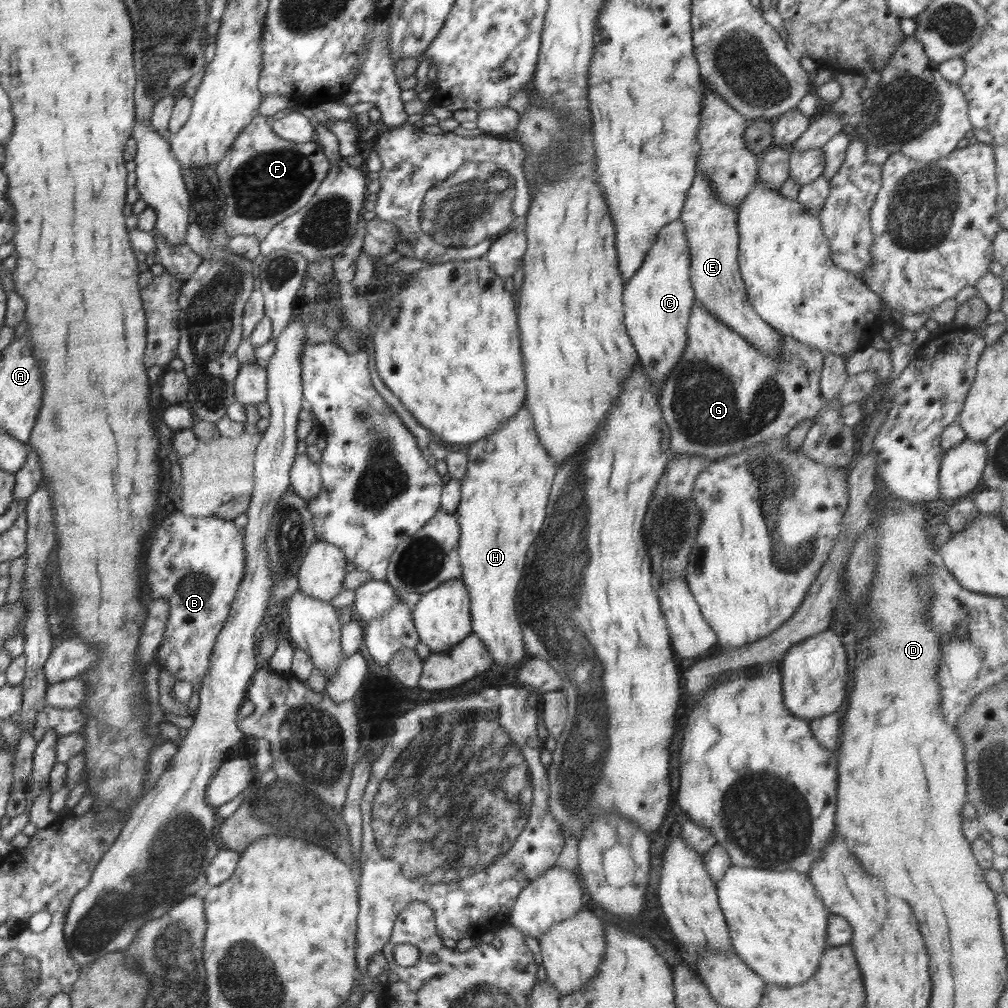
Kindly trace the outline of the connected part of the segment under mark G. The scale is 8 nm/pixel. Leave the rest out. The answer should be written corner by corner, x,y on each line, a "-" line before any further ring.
695,299
688,323
688,343
659,390
659,405
669,429
669,453
672,457
687,455
716,462
772,437
787,436
798,423
818,416
823,406
819,384
822,363
822,352
784,333
780,333
780,359
764,355

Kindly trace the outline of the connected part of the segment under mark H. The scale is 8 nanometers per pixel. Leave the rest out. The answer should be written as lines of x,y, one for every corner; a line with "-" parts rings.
525,404
496,432
470,443
465,452
468,466
460,481
461,499
456,509
460,526
457,551
463,568
461,579
470,593
472,633
486,645
492,662
510,668
526,655
515,612
516,587
526,553
546,521
555,461
540,443

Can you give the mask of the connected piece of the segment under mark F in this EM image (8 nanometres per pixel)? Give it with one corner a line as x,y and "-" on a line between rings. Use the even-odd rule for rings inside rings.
256,115
215,166
227,204
223,227
230,239
248,234
262,242
274,226
307,204
330,170
331,163
317,140
303,143
276,136
272,123
277,118

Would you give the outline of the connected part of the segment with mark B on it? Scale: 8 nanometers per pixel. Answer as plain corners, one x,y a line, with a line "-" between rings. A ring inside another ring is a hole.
179,510
168,516
155,529
154,540
151,540
146,556
146,567
150,569
150,599
166,599
170,605
166,630
160,640
156,657
160,668
174,674
176,681
185,680
192,683
192,695
187,703
191,713
196,712
199,707
198,692
209,668
212,648
230,614
232,601
246,570
243,530
238,529
234,522
217,518
218,516
212,513
210,516
204,516
205,518
195,517
184,516

